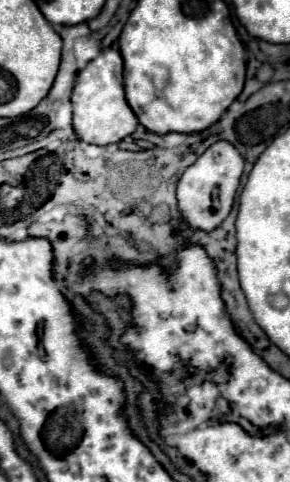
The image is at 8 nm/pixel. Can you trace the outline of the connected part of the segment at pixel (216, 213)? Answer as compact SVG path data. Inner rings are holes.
M219 140L213 146L209 146L197 158L197 162L183 172L177 186L177 200L179 200L179 210L191 228L201 228L211 232L227 218L227 214L233 208L235 192L243 174L243 164L245 160L235 150L235 146L231 146L231 142Z

